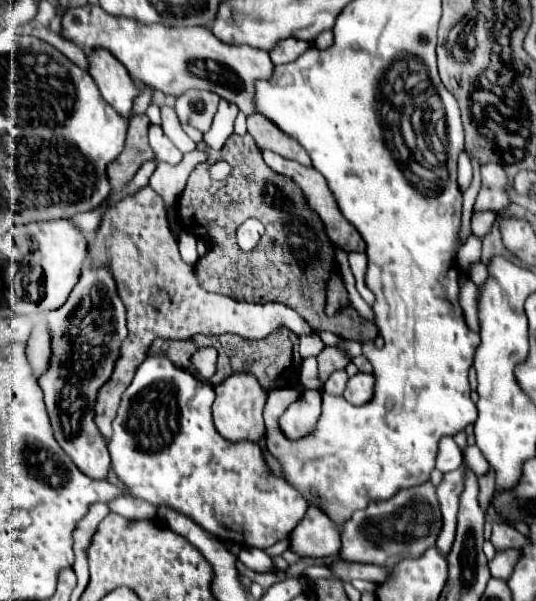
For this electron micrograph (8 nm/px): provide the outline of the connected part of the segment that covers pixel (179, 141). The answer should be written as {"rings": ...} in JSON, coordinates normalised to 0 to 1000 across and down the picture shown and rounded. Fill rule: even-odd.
{"rings":[[[302,176],[302,213],[306,223],[340,250],[340,253],[358,253],[366,240],[354,233],[354,226],[340,216],[340,206],[328,193],[328,183],[317,176]]]}

